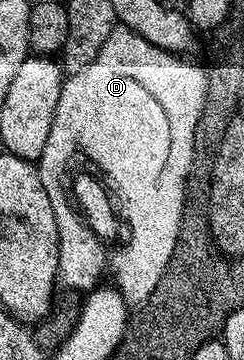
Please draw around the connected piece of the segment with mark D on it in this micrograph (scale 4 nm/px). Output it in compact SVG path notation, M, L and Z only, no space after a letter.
M119 24L113 32L109 32L109 40L105 40L101 52L97 52L97 57L86 68L64 77L61 96L57 100L57 112L53 112L53 128L49 128L49 140L45 140L45 152L41 152L37 169L41 184L45 184L45 192L49 196L57 224L58 281L66 289L80 292L96 289L100 285L99 277L107 266L107 254L99 243L100 235L87 234L87 230L75 222L75 214L67 214L67 198L63 198L63 182L59 182L59 178L63 178L63 158L67 158L75 146L83 146L83 150L87 150L87 154L91 154L91 158L95 158L95 162L99 162L99 166L103 166L103 170L115 178L115 186L123 186L119 194L135 194L136 234L111 258L114 289L119 291L124 302L142 304L147 301L153 288L157 288L175 251L179 229L183 226L183 206L187 202L195 133L207 99L208 71L187 60L169 50L157 48L157 44L149 44L145 36Z

